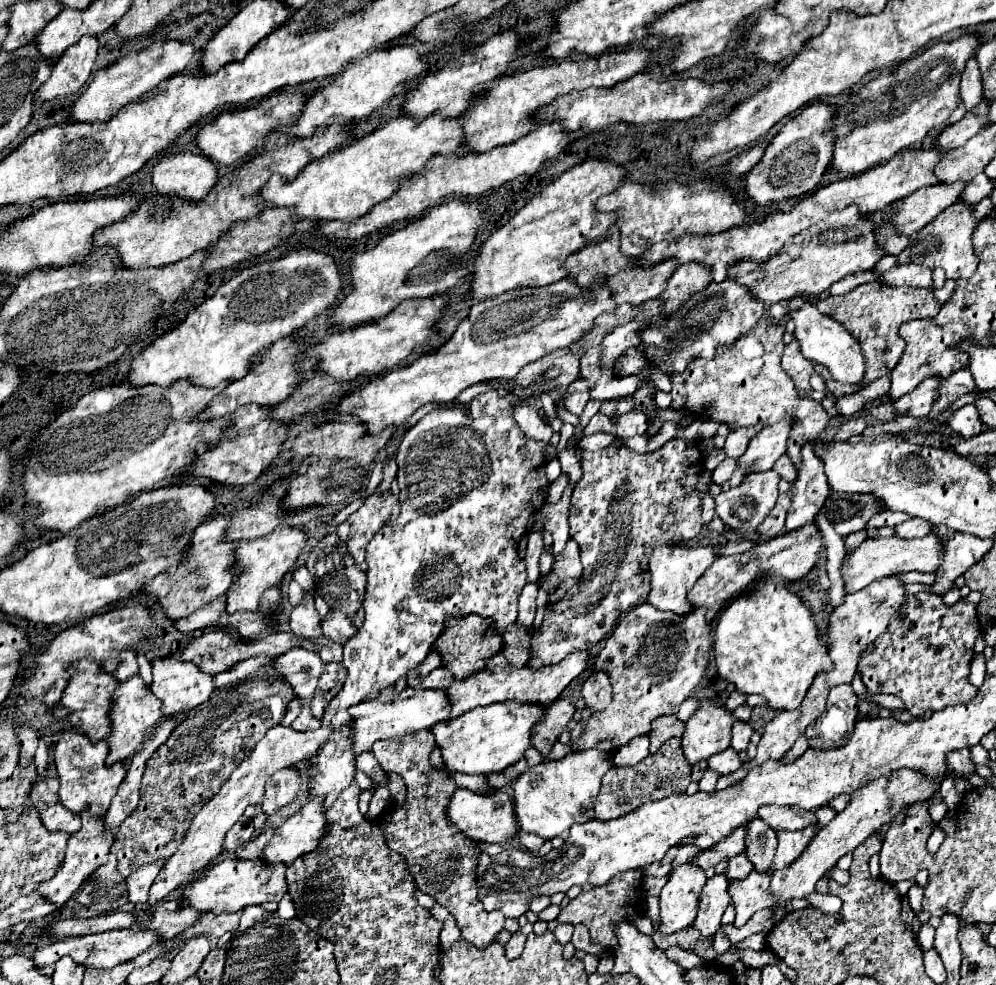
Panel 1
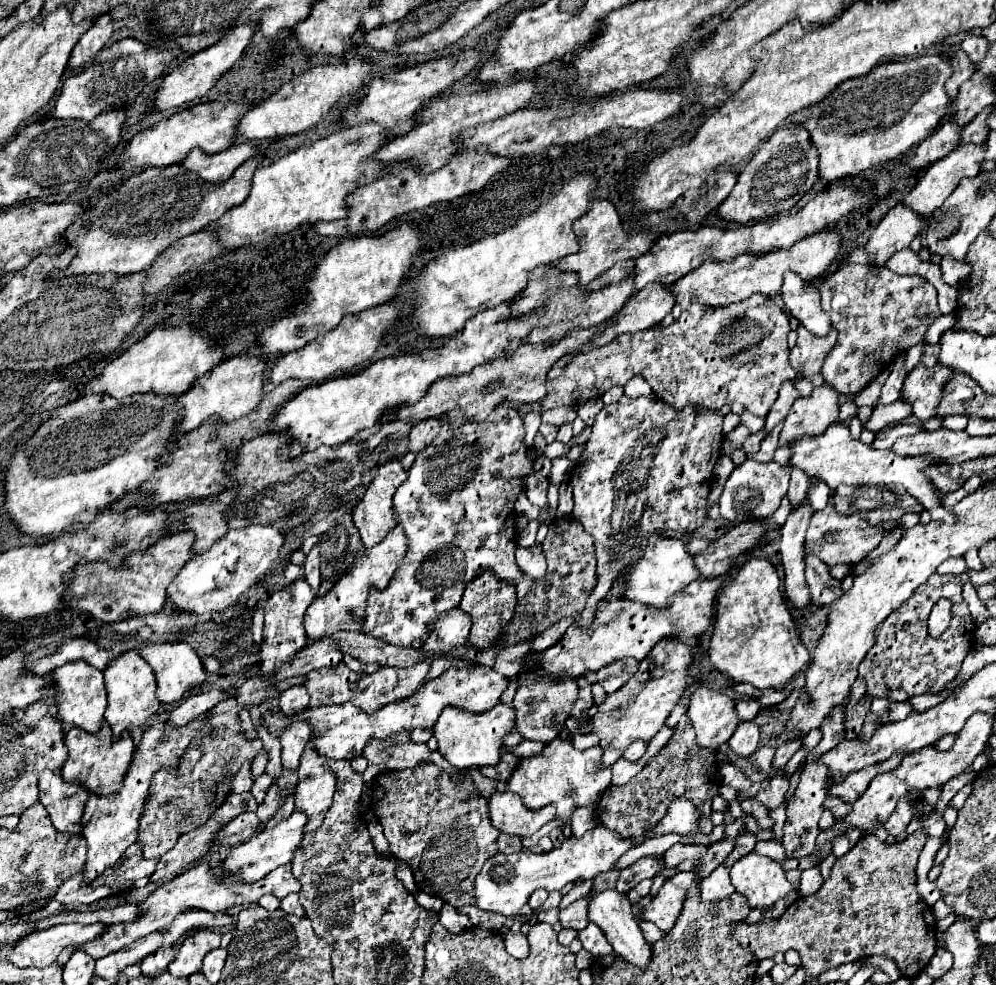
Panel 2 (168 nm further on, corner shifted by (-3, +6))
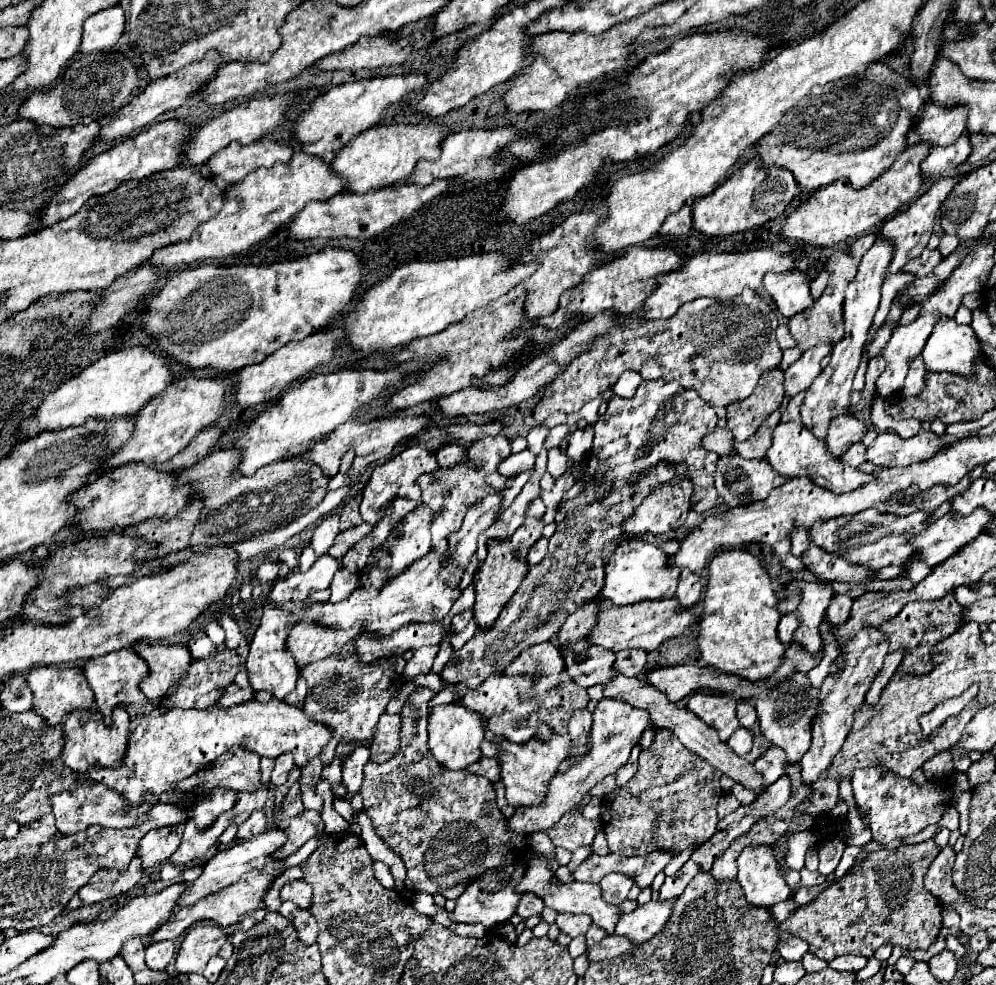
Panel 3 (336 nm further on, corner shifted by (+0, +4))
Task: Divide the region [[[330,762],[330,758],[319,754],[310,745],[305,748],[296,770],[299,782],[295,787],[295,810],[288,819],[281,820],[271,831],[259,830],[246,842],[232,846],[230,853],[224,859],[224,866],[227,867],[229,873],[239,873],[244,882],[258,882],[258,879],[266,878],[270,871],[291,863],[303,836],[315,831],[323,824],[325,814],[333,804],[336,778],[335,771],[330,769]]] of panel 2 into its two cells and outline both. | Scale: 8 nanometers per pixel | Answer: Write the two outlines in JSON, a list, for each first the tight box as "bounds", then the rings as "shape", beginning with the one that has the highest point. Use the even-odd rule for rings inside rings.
[{"bounds":[294,745,336,833],"shape":[[[310,745],[301,754],[300,764],[296,770],[299,782],[295,787],[294,808],[307,814],[307,824],[304,830],[306,833],[315,831],[323,824],[325,814],[333,804],[336,778],[335,771],[330,769],[330,762],[330,758],[319,754]]]},{"bounds":[224,809,307,882],"shape":[[[295,809],[288,819],[281,820],[271,831],[259,830],[246,842],[232,846],[230,853],[224,859],[224,866],[229,873],[239,873],[244,882],[258,882],[258,879],[266,878],[270,871],[286,866],[294,859],[303,836],[306,835],[304,832],[306,824],[307,814]]]}]

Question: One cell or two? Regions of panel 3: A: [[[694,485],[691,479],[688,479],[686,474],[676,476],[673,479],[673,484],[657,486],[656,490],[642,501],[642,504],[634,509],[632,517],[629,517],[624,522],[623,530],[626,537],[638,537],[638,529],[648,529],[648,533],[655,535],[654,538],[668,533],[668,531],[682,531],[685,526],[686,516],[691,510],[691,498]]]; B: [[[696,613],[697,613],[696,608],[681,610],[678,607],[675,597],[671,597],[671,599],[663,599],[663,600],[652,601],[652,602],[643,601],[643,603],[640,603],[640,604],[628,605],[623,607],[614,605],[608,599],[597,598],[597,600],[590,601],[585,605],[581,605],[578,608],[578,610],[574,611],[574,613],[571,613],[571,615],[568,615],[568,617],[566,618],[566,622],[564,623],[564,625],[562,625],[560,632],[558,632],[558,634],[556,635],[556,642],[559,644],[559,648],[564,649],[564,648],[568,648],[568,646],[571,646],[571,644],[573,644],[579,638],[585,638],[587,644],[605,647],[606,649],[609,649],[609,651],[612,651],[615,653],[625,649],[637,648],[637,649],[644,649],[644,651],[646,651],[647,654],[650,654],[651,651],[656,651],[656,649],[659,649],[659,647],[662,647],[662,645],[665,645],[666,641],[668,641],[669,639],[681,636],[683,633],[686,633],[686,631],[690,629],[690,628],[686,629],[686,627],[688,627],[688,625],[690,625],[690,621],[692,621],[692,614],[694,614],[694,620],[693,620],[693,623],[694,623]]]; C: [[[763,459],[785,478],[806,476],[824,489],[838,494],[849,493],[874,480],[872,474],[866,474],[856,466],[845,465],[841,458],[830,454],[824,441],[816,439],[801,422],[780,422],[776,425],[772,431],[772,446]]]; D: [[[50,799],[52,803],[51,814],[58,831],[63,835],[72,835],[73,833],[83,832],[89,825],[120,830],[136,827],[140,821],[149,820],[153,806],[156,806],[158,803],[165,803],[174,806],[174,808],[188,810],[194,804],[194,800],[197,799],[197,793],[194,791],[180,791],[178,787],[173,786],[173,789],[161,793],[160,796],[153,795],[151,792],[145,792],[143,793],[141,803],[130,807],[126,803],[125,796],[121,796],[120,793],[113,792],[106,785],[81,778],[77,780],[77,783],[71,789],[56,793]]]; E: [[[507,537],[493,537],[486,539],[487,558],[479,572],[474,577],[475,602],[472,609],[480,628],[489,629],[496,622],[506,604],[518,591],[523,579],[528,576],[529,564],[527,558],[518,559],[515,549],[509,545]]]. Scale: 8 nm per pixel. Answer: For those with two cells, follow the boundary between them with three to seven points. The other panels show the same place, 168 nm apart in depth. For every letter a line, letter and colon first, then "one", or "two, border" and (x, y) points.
A: one
B: two, border (597, 600), (596, 624), (585, 637)
C: one
D: one
E: one

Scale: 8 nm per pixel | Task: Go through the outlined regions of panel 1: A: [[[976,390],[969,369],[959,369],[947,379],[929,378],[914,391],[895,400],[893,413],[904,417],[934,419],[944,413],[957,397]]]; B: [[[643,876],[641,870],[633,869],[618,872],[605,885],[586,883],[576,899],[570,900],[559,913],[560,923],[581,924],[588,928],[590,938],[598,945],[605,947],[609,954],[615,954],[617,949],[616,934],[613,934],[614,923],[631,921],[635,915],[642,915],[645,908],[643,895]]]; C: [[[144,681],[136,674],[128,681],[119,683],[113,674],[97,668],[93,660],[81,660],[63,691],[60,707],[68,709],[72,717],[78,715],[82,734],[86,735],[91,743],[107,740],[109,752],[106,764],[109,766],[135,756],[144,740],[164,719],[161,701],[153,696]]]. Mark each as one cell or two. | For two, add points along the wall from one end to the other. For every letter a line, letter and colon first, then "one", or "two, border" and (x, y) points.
A: two, border (943, 379), (937, 386), (933, 399), (934, 402), (927, 415)
B: one
C: two, border (119, 683), (110, 698), (108, 709), (110, 732), (107, 739)

